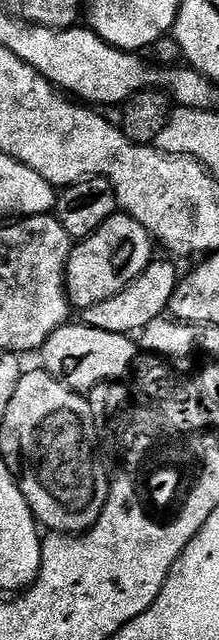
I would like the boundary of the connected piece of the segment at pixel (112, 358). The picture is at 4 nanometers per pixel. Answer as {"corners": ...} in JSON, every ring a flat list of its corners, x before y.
{"corners":[[83,325,72,326,59,327,44,342,42,348,43,370,52,378,57,379,59,383,63,383,72,391,87,393,99,383,112,383,120,378,123,380,131,372,138,359,138,354,136,355,138,347,129,336,106,333,102,329]]}

